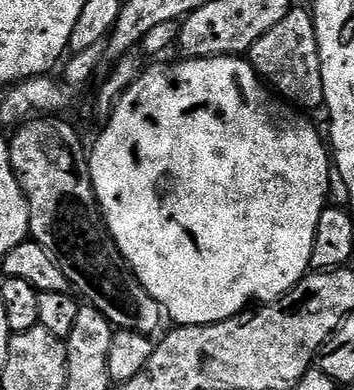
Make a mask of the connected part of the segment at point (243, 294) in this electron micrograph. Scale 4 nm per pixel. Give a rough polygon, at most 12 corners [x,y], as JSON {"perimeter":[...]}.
{"perimeter":[[250,59],[148,67],[90,149],[176,325],[308,275],[333,160]]}

